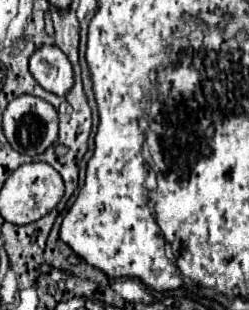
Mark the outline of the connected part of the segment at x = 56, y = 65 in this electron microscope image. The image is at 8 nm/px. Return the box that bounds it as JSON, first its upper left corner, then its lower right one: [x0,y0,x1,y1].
[29,49,73,97]

